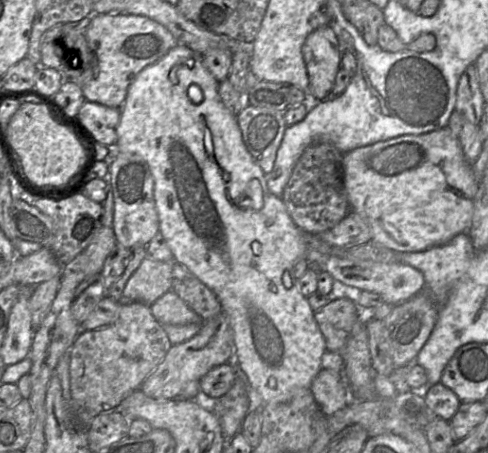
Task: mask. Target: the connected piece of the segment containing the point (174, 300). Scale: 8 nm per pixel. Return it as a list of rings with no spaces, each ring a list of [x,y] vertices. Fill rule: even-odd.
[[[173,291],[163,294],[149,307],[160,324],[186,325],[202,322],[199,315]]]

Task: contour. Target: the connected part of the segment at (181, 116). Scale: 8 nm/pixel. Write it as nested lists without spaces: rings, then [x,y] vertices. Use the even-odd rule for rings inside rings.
[[[177,44],[160,59],[146,66],[128,87],[126,98],[120,108],[120,120],[116,130],[117,142],[114,149],[117,152],[137,155],[144,159],[149,166],[154,178],[154,200],[159,218],[159,233],[165,238],[173,254],[173,260],[193,273],[216,295],[221,305],[221,311],[227,316],[233,330],[238,366],[249,379],[249,387],[252,394],[252,410],[259,410],[264,404],[285,402],[298,390],[309,388],[314,377],[322,369],[321,358],[324,352],[327,351],[324,337],[314,318],[315,311],[311,309],[307,298],[299,291],[298,279],[293,276],[292,268],[296,261],[306,259],[309,268],[330,274],[335,280],[335,290],[337,291],[353,294],[355,294],[355,291],[375,292],[381,296],[383,302],[391,306],[407,301],[418,294],[425,286],[425,279],[421,271],[401,262],[378,263],[372,261],[352,261],[309,250],[302,241],[301,231],[303,230],[291,219],[282,198],[275,196],[269,191],[266,174],[247,150],[237,122],[237,115],[234,115],[223,104],[218,93],[218,84],[219,81],[215,79],[202,63],[202,55],[183,44]],[[190,85],[197,85],[201,89],[203,93],[202,101],[194,102],[190,100],[187,93]]]

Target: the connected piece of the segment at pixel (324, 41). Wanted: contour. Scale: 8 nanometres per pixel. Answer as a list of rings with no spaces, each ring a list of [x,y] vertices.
[[[328,25],[317,28],[307,35],[301,50],[309,79],[310,101],[331,97],[335,77],[341,67],[338,37]]]

